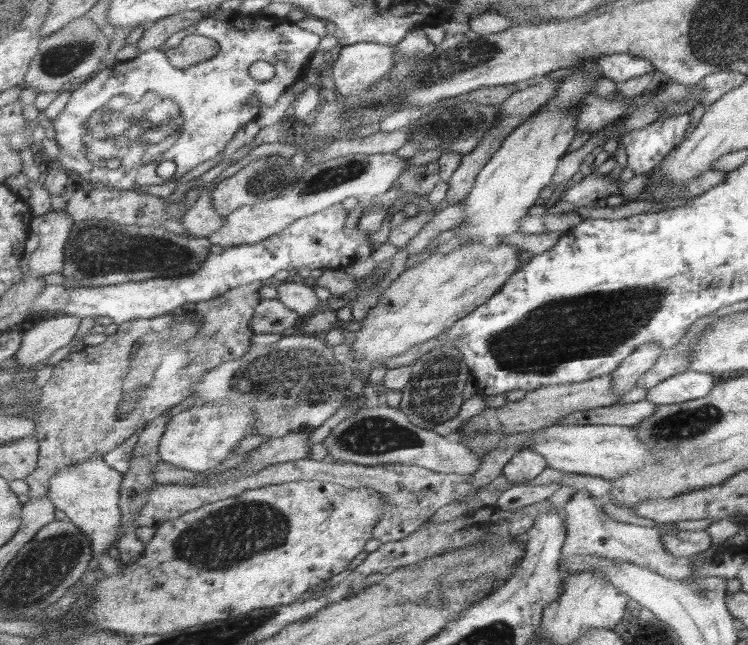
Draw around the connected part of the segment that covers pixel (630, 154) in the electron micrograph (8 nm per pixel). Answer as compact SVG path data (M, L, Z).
M677 114L664 120L651 122L644 128L631 130L621 137L621 142L625 147L626 158L628 159L628 168L634 171L636 176L645 175L650 172L656 165L663 161L663 157L670 153L672 149L681 143L683 134L687 132L691 124L690 114Z

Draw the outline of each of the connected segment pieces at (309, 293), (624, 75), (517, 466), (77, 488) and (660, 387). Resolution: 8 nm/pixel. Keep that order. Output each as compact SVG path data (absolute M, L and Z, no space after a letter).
M298 279L277 283L277 290L278 299L301 316L315 312L321 302L321 297L313 289L313 285L302 284Z
M632 54L605 55L595 60L595 64L599 66L599 70L603 70L603 75L618 83L635 79L651 71L655 72L647 60Z
M525 449L509 460L503 476L514 484L529 484L529 479L539 476L547 467L547 459L539 451Z
M95 455L83 463L59 470L57 475L51 477L51 490L48 494L55 507L67 514L67 518L89 536L90 545L94 548L94 558L100 563L99 569L107 575L115 575L123 569L123 564L107 553L119 536L119 526L123 518L123 509L119 504L123 479L124 474L111 468L103 455Z
M685 370L649 388L644 399L656 405L679 404L707 396L713 386L713 378L709 374Z

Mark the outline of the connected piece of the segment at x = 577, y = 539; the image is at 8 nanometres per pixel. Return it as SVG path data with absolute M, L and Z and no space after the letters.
M589 490L575 492L565 504L567 511L567 540L563 546L562 558L571 555L596 554L612 559L625 559L647 569L663 575L667 579L684 580L685 578L697 578L693 574L693 564L690 558L671 556L661 546L660 533L653 527L639 526L618 522L607 514L603 508L603 502Z

